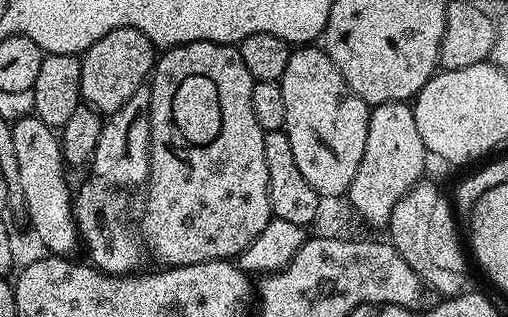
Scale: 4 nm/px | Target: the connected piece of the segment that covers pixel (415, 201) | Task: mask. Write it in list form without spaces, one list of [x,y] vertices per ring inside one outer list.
[[[420,180],[413,189],[405,192],[405,196],[401,196],[401,200],[397,200],[389,223],[389,231],[391,230],[389,241],[397,248],[399,255],[407,261],[409,268],[413,268],[413,272],[417,272],[421,280],[425,280],[425,284],[429,284],[441,296],[454,296],[464,289],[463,281],[467,278],[468,255],[465,250],[463,255],[463,250],[459,247],[458,228],[451,222],[435,222],[435,217],[439,214],[439,190],[433,183],[427,181]]]

